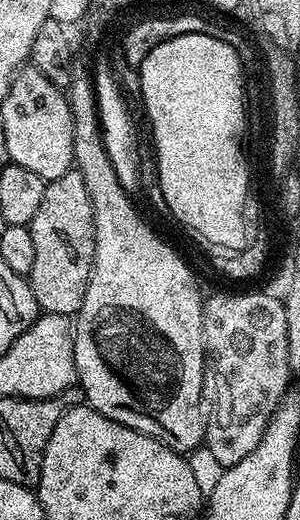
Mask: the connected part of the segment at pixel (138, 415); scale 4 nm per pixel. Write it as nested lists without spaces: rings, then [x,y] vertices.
[[[73,70],[72,83],[66,88],[74,125],[74,167],[86,181],[90,205],[94,209],[94,257],[84,300],[74,319],[74,365],[79,390],[87,406],[162,441],[170,449],[191,453],[206,439],[206,415],[202,404],[204,390],[204,305],[200,287],[188,263],[152,232],[152,227],[136,212],[133,196],[124,190],[114,173],[100,129],[100,108],[96,105],[93,80]]]

